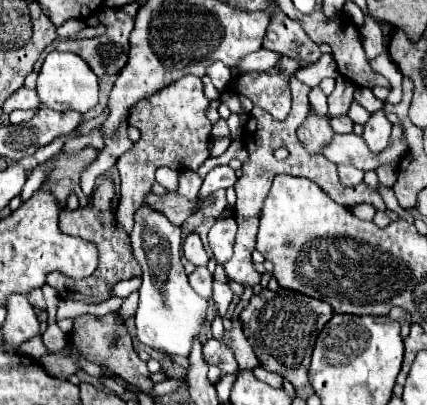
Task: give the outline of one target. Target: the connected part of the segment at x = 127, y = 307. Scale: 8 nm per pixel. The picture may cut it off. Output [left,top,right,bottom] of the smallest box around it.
[120,291,139,321]

